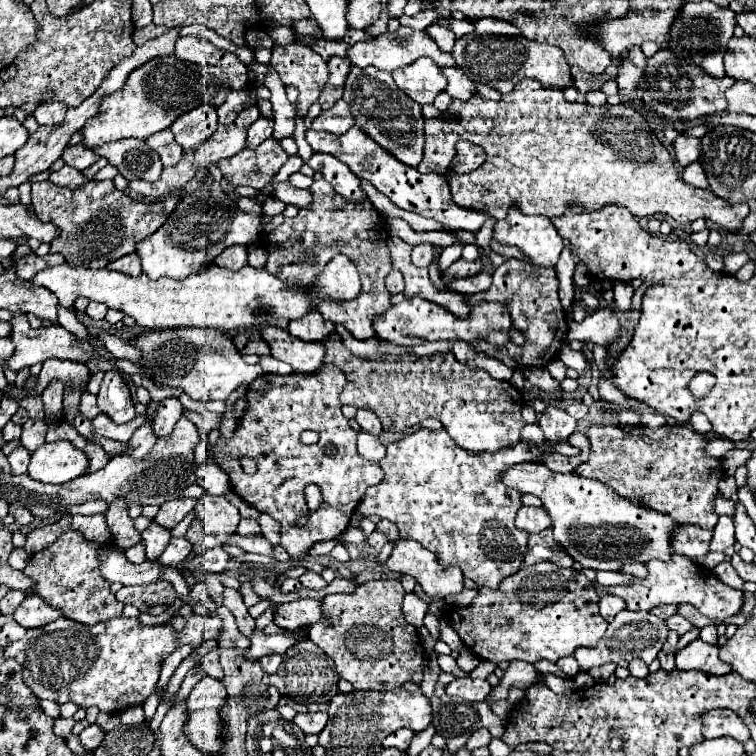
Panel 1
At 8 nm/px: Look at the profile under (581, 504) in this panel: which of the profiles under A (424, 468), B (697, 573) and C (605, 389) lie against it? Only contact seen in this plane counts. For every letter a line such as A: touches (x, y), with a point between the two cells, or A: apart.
A: touches (510, 466)
B: touches (660, 560)
C: apart

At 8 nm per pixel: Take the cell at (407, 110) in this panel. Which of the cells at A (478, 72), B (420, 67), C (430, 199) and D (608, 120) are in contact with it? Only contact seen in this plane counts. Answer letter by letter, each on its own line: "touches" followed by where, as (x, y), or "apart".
A: apart
B: touches (406, 94)
C: touches (384, 148)
D: touches (424, 143)

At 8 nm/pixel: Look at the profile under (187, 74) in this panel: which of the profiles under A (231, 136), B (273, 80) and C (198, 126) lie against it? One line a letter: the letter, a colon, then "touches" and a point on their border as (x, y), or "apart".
A: apart
B: apart
C: touches (191, 109)

